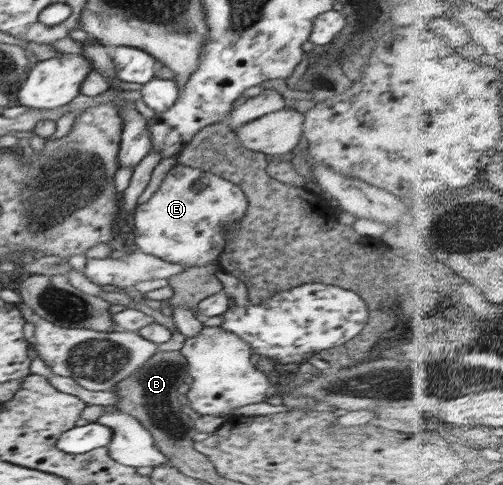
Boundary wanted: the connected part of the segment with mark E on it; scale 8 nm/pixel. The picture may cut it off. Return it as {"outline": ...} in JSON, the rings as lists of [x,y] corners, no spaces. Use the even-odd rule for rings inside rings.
{"outline":[[[178,155],[174,156],[177,158],[177,163],[168,171],[165,176],[165,179],[162,181],[159,189],[156,193],[143,205],[138,205],[134,211],[134,232],[135,232],[135,239],[134,244],[138,246],[139,250],[142,251],[144,254],[151,254],[152,256],[161,258],[162,260],[168,262],[175,262],[176,264],[183,264],[190,268],[192,266],[206,266],[213,262],[213,260],[217,260],[225,247],[225,226],[228,224],[238,224],[239,220],[242,220],[242,216],[247,211],[248,202],[247,198],[244,194],[244,191],[232,181],[226,180],[222,178],[220,175],[213,175],[209,173],[204,173],[200,170],[200,168],[192,168],[189,166],[184,166],[178,163]]]}

